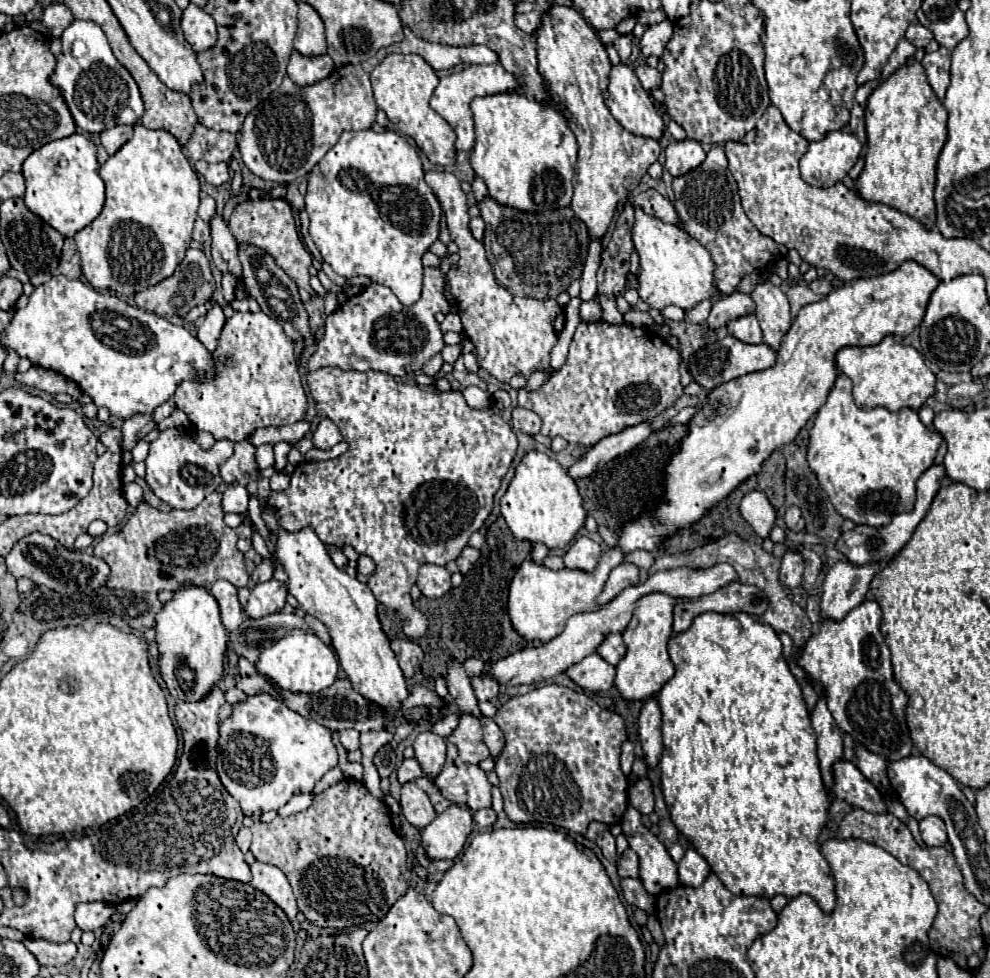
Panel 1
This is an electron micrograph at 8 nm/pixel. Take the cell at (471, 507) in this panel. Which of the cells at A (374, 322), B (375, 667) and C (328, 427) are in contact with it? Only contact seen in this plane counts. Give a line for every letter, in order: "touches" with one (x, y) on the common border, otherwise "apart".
A: touches (360, 371)
B: touches (299, 530)
C: touches (336, 426)

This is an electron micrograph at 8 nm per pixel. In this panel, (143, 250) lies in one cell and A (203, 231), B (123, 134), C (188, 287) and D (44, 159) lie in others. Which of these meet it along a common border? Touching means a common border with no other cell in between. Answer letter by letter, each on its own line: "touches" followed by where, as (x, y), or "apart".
A: touches (193, 228)
B: touches (125, 142)
C: touches (165, 278)
D: touches (103, 204)

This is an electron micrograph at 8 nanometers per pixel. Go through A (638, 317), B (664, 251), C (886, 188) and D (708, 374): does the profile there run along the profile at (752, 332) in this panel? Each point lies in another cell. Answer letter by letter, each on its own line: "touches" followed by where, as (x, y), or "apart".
A: apart
B: apart
C: apart
D: touches (742, 341)

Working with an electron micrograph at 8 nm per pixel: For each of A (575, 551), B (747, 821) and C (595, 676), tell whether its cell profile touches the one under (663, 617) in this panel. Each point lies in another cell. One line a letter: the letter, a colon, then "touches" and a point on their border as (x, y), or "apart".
A: apart
B: touches (672, 664)
C: touches (614, 675)

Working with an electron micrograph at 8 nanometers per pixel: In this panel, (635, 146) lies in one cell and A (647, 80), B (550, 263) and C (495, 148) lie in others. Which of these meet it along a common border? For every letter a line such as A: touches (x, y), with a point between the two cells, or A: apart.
A: apart
B: touches (581, 220)
C: touches (564, 120)

